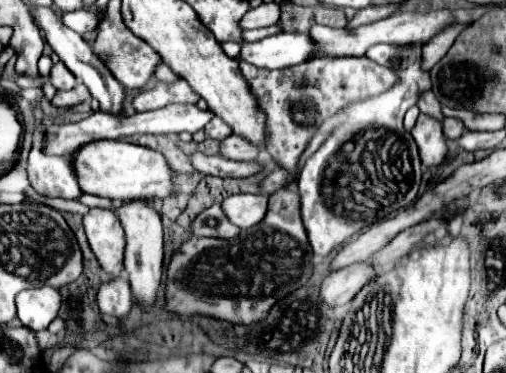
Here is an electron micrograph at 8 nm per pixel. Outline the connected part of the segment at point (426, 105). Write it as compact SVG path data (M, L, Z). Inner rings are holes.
M427 91L427 93L421 95L417 107L421 109L421 113L427 113L427 115L431 115L431 117L435 117L435 119L443 119L441 105L439 105L439 101L435 99L435 95L433 95L431 91Z

